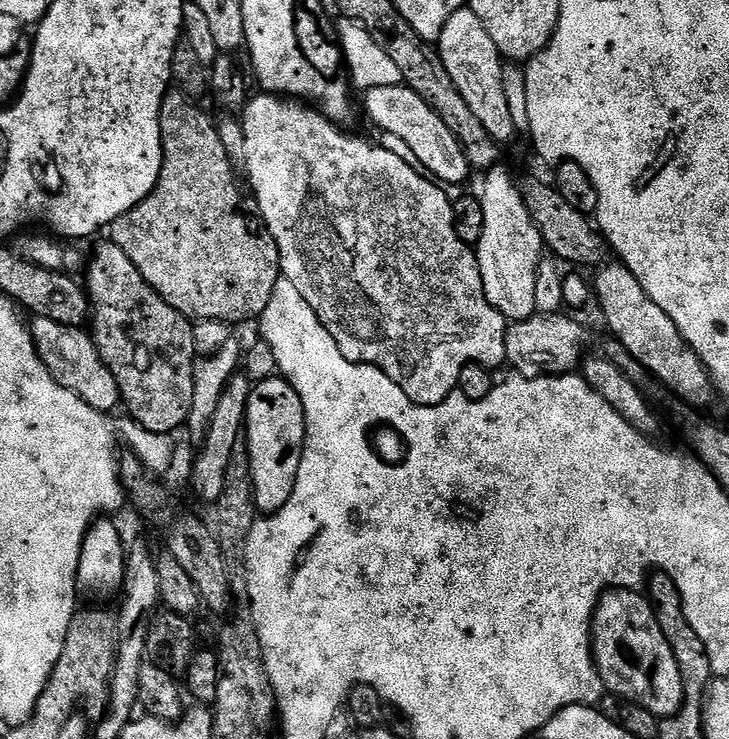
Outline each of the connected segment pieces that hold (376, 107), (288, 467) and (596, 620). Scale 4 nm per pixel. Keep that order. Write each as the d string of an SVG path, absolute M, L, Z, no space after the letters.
M403 83L394 86L378 86L376 89L365 91L362 97L364 97L364 112L377 124L377 129L380 132L388 132L394 138L402 141L408 148L411 159L421 169L426 170L429 177L435 178L441 185L449 186L448 184L462 183L470 175L464 148L450 130L450 126L446 126L446 122L442 122L440 115L429 106L426 98L422 98L414 90L404 87Z
M279 374L253 383L248 399L246 439L257 513L271 514L282 510L282 506L290 502L290 494L294 494L306 438L306 400L300 396L303 396L301 389L290 386L290 382Z
M613 588L601 596L592 616L592 655L611 695L634 702L657 718L671 718L684 705L682 674L674 650L658 626L656 610L647 595L630 588Z

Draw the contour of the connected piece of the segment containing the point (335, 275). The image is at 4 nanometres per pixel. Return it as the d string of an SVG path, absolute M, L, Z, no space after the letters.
M259 94L253 95L245 104L242 113L242 123L244 126L246 138L246 184L256 191L256 204L258 215L264 221L268 232L274 238L274 242L280 251L280 271L283 279L294 282L294 286L298 290L298 294L302 294L302 298L306 298L306 302L310 302L310 310L314 310L314 314L318 314L318 318L322 322L322 326L326 326L326 330L330 330L330 334L334 338L334 342L338 342L338 353L345 356L350 362L355 364L369 364L378 370L382 370L382 374L386 374L392 381L401 388L406 394L406 398L410 398L410 402L421 404L422 406L434 406L441 404L448 396L453 395L457 391L460 375L467 364L480 364L483 368L489 370L497 370L496 368L505 367L508 355L506 354L506 334L508 333L509 321L505 320L504 316L499 312L494 305L486 298L486 290L482 282L482 274L480 273L480 264L476 260L476 254L473 245L467 244L466 241L460 237L460 232L456 229L456 212L452 209L452 200L447 196L445 189L441 187L435 179L429 178L419 167L413 166L405 157L394 154L390 150L380 147L379 143L368 140L363 140L360 136L351 136L348 132L340 132L341 125L333 122L324 115L323 112L317 110L315 107L309 106L304 102L289 102L287 99L281 98L275 94Z

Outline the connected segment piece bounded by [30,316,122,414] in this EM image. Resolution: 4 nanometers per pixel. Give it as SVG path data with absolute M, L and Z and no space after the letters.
M35 317L30 324L32 330L32 341L36 343L38 354L42 358L42 362L50 370L50 374L60 385L66 386L68 393L78 394L78 398L82 398L82 402L86 402L86 406L94 406L94 410L105 414L115 413L115 408L121 407L120 387L114 378L114 374L110 374L110 370L106 366L106 362L98 354L96 343L91 335L84 328L71 328L70 326L62 326L58 322L50 322L50 318Z

